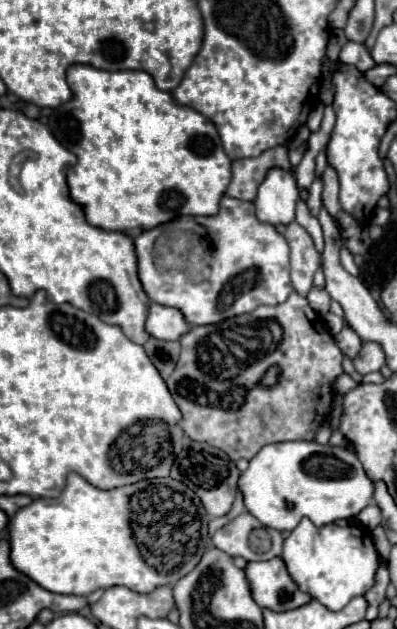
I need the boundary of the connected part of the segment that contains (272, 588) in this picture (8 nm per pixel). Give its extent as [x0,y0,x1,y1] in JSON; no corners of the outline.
[245,558,311,612]

